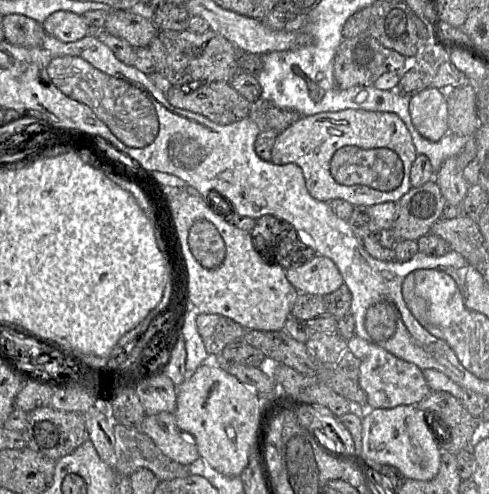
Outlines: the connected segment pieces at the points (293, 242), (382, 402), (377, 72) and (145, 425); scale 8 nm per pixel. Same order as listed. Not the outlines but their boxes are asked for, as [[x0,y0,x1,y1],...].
[[250,215,317,269],[347,336,431,409],[333,35,410,89],[138,412,200,466]]

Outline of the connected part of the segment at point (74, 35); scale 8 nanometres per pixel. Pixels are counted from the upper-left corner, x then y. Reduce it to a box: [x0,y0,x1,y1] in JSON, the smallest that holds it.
[42,11,89,42]

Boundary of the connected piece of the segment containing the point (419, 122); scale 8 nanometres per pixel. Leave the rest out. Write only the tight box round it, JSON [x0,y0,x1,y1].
[409,87,449,142]

